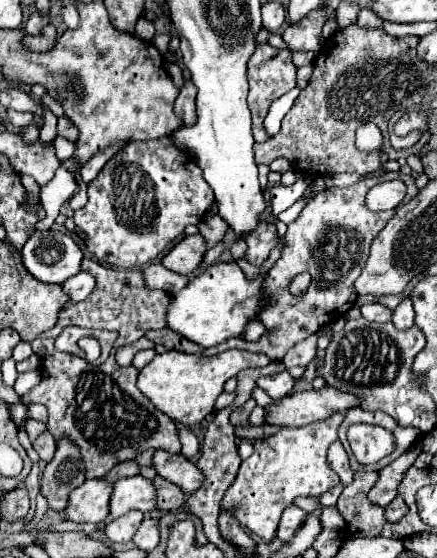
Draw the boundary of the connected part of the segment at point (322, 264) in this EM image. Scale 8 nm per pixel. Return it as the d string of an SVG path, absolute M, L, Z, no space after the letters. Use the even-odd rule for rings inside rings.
M400 171L384 173L382 177L374 177L374 179L364 179L346 189L330 187L324 193L320 191L302 209L298 219L288 225L286 247L282 249L282 257L274 263L274 267L268 271L266 281L264 281L264 289L268 291L270 301L266 303L264 311L260 313L260 321L266 325L266 329L272 331L272 335L260 337L256 343L228 339L228 341L204 351L204 355L216 355L216 353L240 347L240 349L268 355L272 361L282 361L284 353L294 343L314 335L320 327L342 317L356 301L352 285L354 285L356 277L360 275L364 263L368 261L372 239L386 227L388 219L392 219L392 215L396 215L396 209L374 213L364 205L366 191L370 187L374 187L374 183L382 183L388 179L402 179L408 187L406 197L400 205L410 203L410 199L418 193L418 187L416 187L416 181L412 179L412 175L404 175ZM302 271L308 271L312 275L312 283L304 295L304 299L298 301L288 293L286 287L288 287L290 279Z

